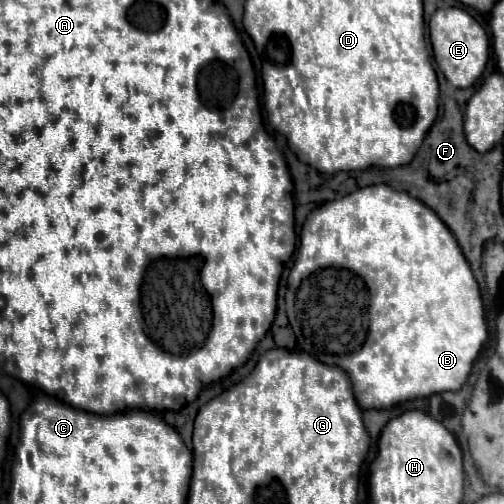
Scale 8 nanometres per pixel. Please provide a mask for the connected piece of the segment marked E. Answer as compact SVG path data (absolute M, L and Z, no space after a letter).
M439 8L429 20L429 36L435 62L455 88L469 88L481 78L489 56L489 38L487 32L481 28L481 24L467 10Z

